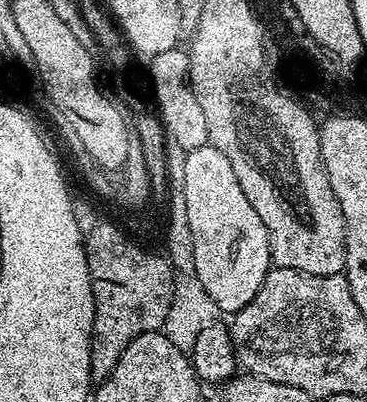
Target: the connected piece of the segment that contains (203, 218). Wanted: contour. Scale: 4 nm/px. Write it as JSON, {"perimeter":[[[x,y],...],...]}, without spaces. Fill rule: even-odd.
{"perimeter":[[[207,143],[185,154],[185,193],[187,194],[187,222],[191,224],[191,242],[195,246],[195,274],[199,282],[203,282],[203,290],[211,294],[218,313],[232,314],[243,310],[255,294],[259,294],[259,286],[263,286],[265,276],[271,267],[267,230],[263,222],[259,222],[259,214],[251,202],[247,202],[247,194],[239,187],[239,178],[235,178],[235,170],[231,162],[223,155],[223,150]]]}

